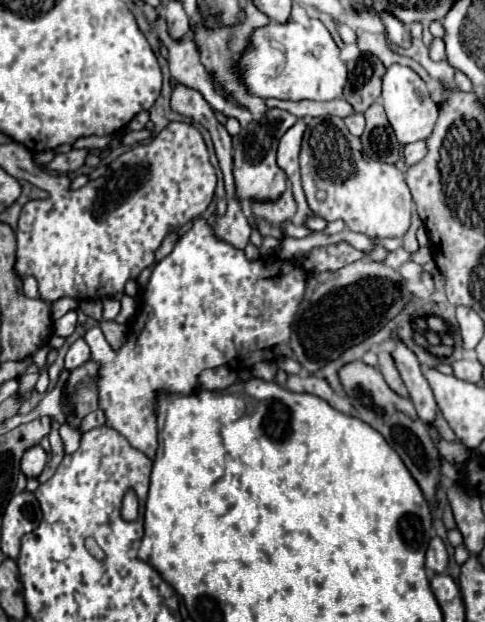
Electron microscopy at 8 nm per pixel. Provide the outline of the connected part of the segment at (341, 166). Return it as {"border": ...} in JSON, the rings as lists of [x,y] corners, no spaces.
{"border":[[[325,115],[325,117],[313,117],[307,119],[307,131],[303,135],[303,145],[299,153],[299,165],[301,165],[301,185],[307,197],[309,207],[317,217],[323,217],[327,221],[345,221],[347,227],[355,233],[363,233],[371,239],[391,239],[399,237],[403,239],[411,227],[411,213],[413,213],[413,201],[409,187],[405,183],[405,175],[389,163],[371,159],[363,147],[359,137],[353,137],[349,129],[345,127],[341,117]]]}

